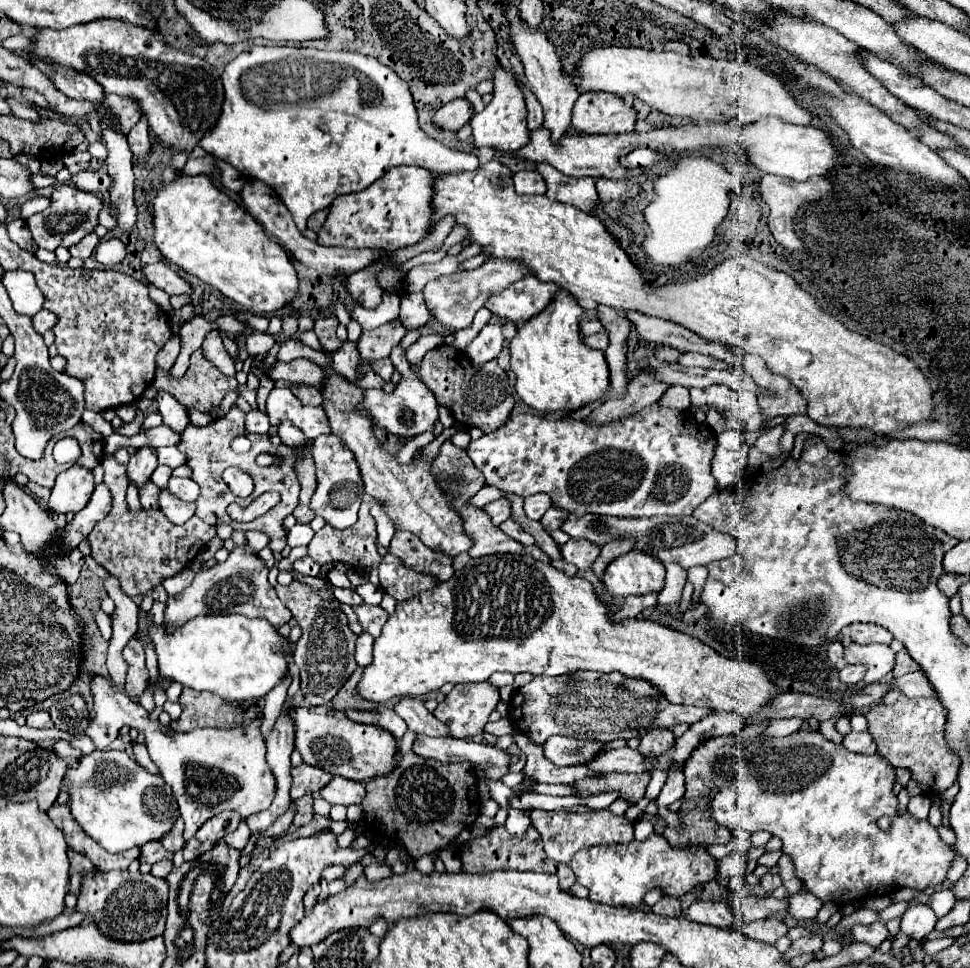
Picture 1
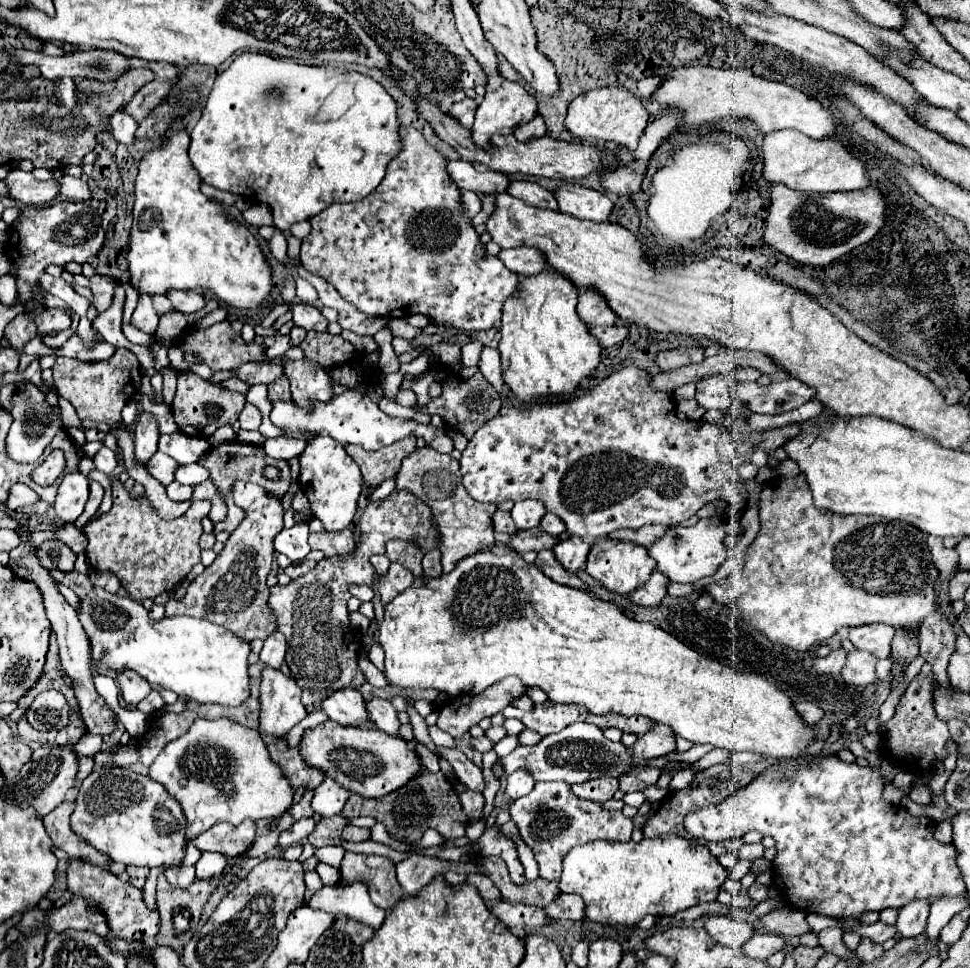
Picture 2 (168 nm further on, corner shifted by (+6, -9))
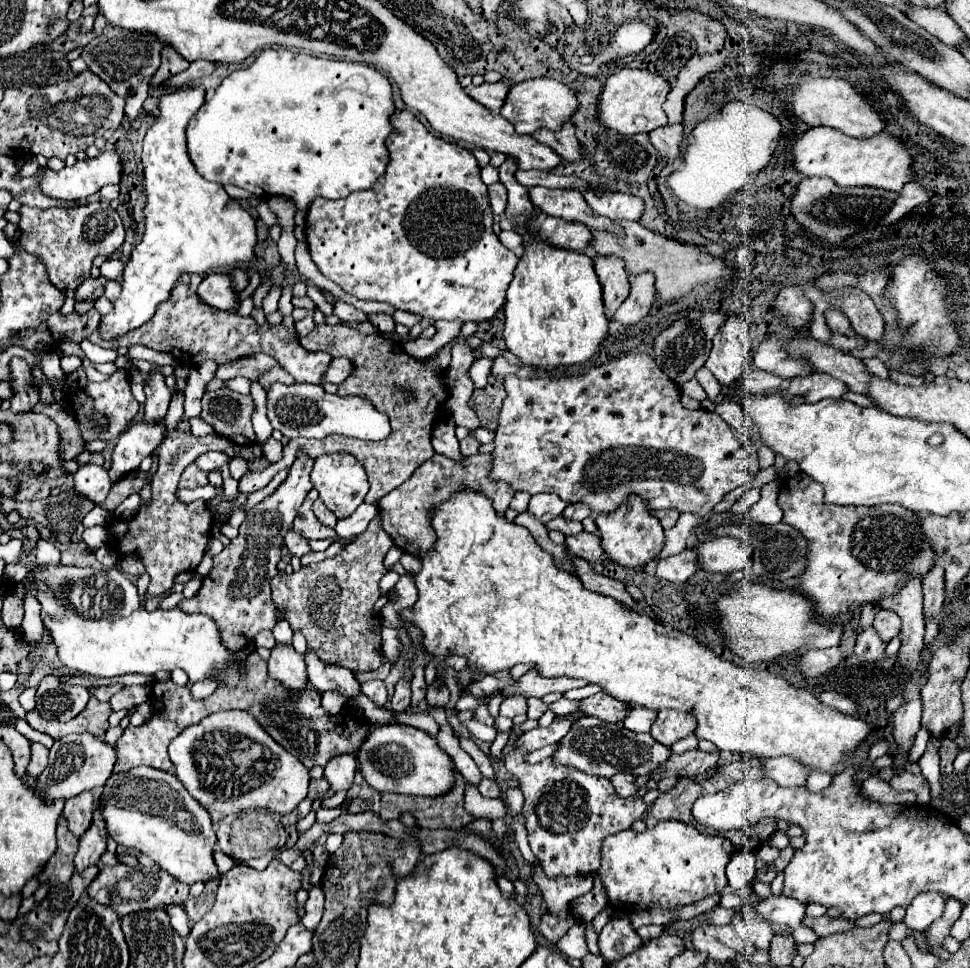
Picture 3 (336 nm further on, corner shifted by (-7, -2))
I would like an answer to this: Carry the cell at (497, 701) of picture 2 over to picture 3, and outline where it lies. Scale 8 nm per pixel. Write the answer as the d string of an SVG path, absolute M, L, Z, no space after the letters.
M530 670L530 672L526 672L526 674L516 682L516 686L506 688L506 692L508 692L510 696L520 694L520 696L542 698L542 696L546 696L546 694L550 694L550 692L560 692L560 694L564 694L566 690L582 688L582 686L586 686L586 684L588 684L586 680L574 680L574 678L564 678L564 676L546 678L546 676L538 674L536 670Z

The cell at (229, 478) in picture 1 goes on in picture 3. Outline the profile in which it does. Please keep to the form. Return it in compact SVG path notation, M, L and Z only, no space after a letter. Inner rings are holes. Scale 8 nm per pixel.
M304 452L296 454L296 460L288 472L288 480L276 490L276 494L268 496L246 512L246 520L240 526L240 534L214 558L214 568L202 580L202 586L196 596L180 602L180 608L184 612L206 614L218 626L222 626L222 642L230 650L242 650L252 646L254 636L260 630L272 630L276 624L276 606L270 598L270 580L278 574L276 564L280 560L284 534L292 528L296 510L304 502L306 494L312 490L312 466L314 458ZM254 576L256 586L252 586Z

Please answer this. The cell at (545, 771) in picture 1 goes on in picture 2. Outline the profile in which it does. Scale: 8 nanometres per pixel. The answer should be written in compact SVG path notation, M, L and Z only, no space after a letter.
M599 777L599 779L591 779L587 783L575 783L575 785L571 785L571 791L579 799L603 803L603 801L611 799L613 793L617 791L617 779L615 777Z

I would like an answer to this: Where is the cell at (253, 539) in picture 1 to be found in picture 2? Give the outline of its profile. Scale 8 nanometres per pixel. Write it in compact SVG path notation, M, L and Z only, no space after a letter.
M295 525L291 529L283 529L275 537L275 551L287 555L291 561L303 559L309 549L309 527L307 525Z

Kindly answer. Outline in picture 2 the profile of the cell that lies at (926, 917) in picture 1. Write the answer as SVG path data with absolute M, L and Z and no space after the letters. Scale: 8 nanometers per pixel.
M911 901L907 903L897 917L897 931L901 937L919 937L925 931L925 921L929 915L929 903L927 901Z

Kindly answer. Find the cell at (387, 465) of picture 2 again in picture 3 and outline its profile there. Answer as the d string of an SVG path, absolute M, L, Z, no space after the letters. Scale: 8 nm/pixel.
M336 324L336 326L316 326L310 334L300 338L300 344L306 350L324 350L328 354L344 356L354 364L352 376L340 384L342 390L338 390L340 396L360 396L374 404L378 412L384 412L390 418L392 432L386 440L370 442L370 440L356 440L348 436L326 436L322 440L290 440L284 448L284 458L290 458L294 462L294 456L298 450L312 452L312 456L324 456L332 452L348 452L352 454L366 470L370 492L366 494L366 502L374 504L394 488L398 488L402 482L406 482L412 472L426 460L434 456L432 450L432 430L438 422L438 416L446 412L446 400L448 390L442 384L442 368L436 368L430 364L430 358L418 360L404 352L400 344L390 338L382 338L380 334L360 334L358 330Z

